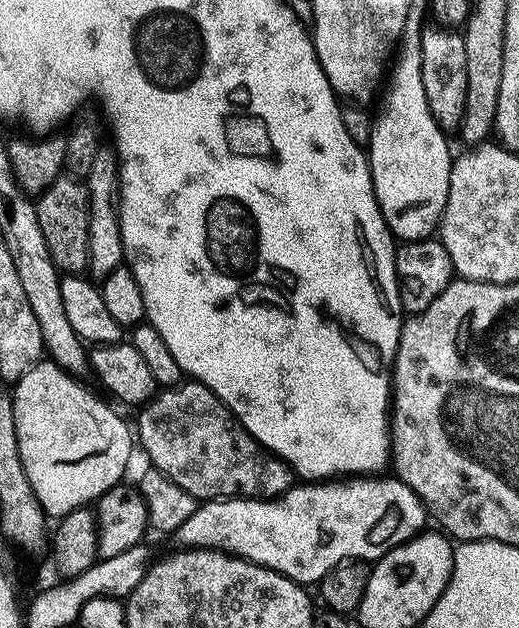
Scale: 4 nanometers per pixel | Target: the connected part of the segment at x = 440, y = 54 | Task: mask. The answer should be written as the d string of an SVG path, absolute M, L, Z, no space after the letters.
M443 27L425 28L422 39L422 84L426 86L426 99L430 103L430 111L445 134L452 135L461 128L467 111L467 61L466 43L459 32Z

